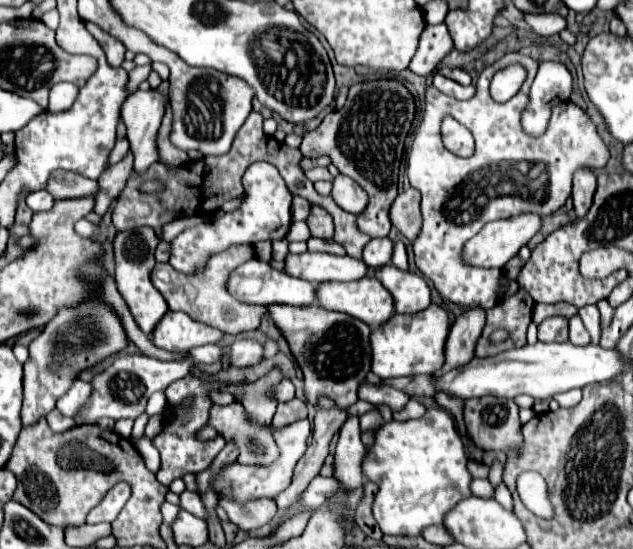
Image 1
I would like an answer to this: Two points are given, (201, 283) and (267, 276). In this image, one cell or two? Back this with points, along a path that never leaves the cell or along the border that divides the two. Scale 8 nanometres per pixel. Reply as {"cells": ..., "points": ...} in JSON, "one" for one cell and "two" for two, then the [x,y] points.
{"cells":"two","points":[[255,257],[248,260],[245,264],[240,264],[238,268],[230,272],[226,286],[228,292],[236,300],[246,304],[266,307]]}

